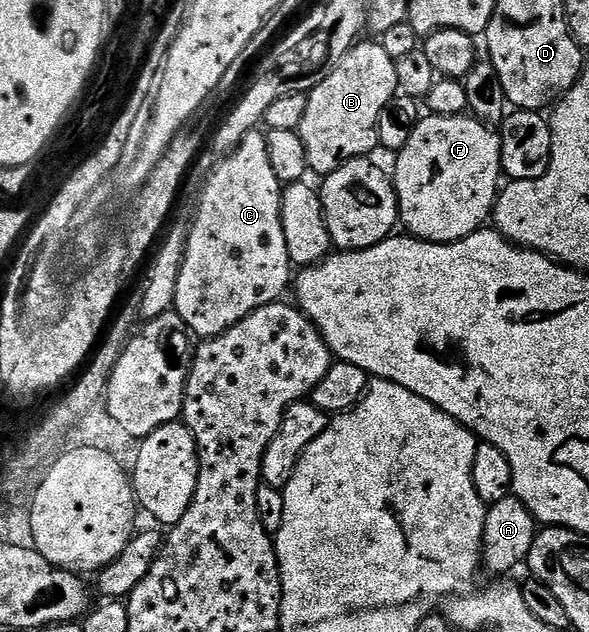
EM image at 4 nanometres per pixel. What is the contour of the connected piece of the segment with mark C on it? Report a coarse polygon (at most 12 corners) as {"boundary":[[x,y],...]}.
{"boundary":[[265,134],[207,174],[174,311],[222,335],[289,292]]}

